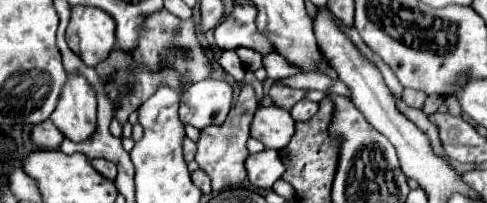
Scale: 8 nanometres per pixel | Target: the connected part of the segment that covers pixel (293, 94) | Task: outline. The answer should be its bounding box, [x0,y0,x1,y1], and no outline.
[269,84,307,108]

